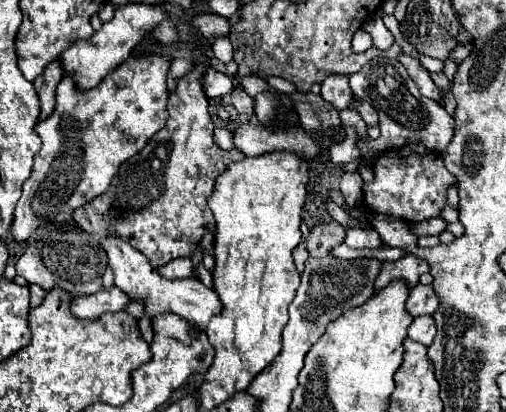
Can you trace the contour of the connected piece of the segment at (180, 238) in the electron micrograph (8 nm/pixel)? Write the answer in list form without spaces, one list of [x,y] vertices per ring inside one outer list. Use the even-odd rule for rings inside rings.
[[[196,50],[196,66],[192,72],[188,72],[186,76],[182,76],[176,84],[176,90],[170,92],[168,96],[168,120],[164,124],[162,130],[158,130],[146,144],[146,148],[142,152],[138,152],[136,156],[132,156],[130,160],[126,160],[126,164],[122,164],[122,168],[116,172],[114,180],[110,182],[110,188],[96,196],[90,204],[86,204],[84,208],[78,208],[74,212],[74,222],[78,228],[82,228],[84,232],[90,232],[98,238],[102,236],[120,236],[122,240],[130,242],[136,250],[140,250],[154,268],[160,268],[164,264],[168,264],[170,260],[176,258],[190,258],[196,252],[196,246],[200,242],[200,238],[206,232],[212,232],[216,228],[212,212],[206,208],[206,198],[212,194],[214,190],[214,182],[216,178],[236,160],[242,160],[244,154],[238,150],[222,150],[218,148],[218,144],[214,144],[212,138],[212,130],[214,124],[208,116],[208,98],[202,90],[202,72],[208,70],[208,66],[204,64],[206,56]]]

